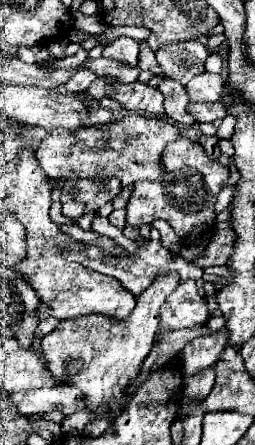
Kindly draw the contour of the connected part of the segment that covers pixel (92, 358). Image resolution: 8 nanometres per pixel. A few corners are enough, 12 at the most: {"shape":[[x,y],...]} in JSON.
{"shape":[[158,276],[126,320],[64,320],[42,336],[52,376],[82,384],[84,408],[130,400],[178,286]]}

